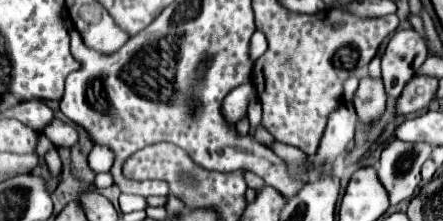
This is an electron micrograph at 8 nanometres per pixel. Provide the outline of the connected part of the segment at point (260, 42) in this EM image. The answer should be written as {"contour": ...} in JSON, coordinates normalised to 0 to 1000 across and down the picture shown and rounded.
{"contour":[[[576,140],[571,167],[567,167],[567,249],[571,249],[571,267],[589,258],[589,249],[598,240],[598,222],[603,222],[603,176],[598,176],[598,158],[594,158],[589,140]]]}

